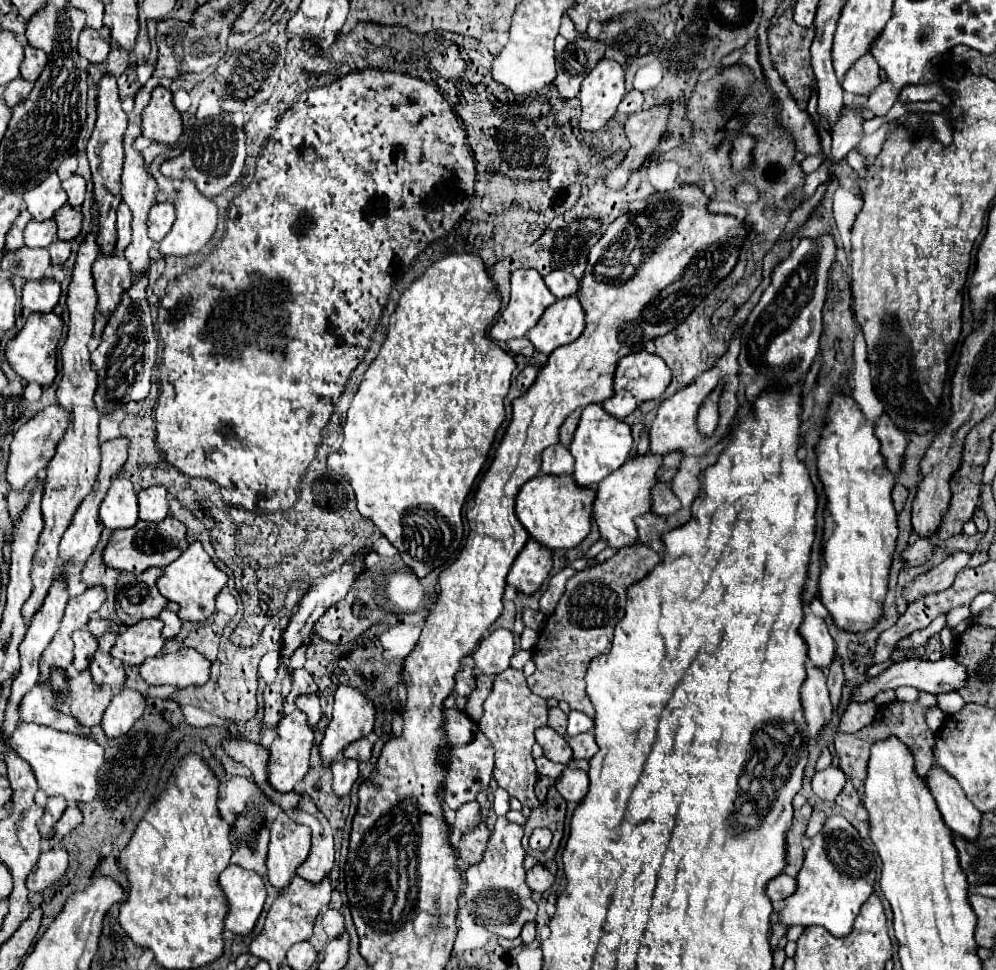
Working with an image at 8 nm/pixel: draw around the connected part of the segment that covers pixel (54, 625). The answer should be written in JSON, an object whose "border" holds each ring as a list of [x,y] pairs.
{"border":[[[56,576],[42,608],[34,614],[30,626],[28,626],[28,632],[20,644],[20,660],[22,660],[22,668],[20,668],[20,676],[16,678],[16,682],[12,682],[12,692],[10,692],[10,698],[8,698],[8,706],[6,706],[6,720],[4,720],[4,730],[2,730],[2,738],[4,742],[8,740],[8,734],[12,734],[12,730],[20,724],[20,702],[22,698],[26,696],[26,692],[30,692],[36,682],[40,680],[40,658],[44,654],[44,648],[48,648],[48,642],[52,640],[52,636],[56,634],[58,630],[58,624],[60,624],[60,618],[64,614],[64,608],[66,608],[66,602],[68,602],[68,586],[66,582],[62,582],[60,576]]]}

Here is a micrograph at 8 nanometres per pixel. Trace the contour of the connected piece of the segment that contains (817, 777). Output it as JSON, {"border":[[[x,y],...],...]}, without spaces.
{"border":[[[826,768],[814,774],[812,790],[822,800],[836,800],[836,796],[844,788],[844,782],[846,782],[846,776],[840,768]]]}

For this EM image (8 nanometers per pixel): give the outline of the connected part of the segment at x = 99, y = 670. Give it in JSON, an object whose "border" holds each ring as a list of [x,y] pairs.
{"border":[[[104,634],[98,638],[98,650],[94,658],[90,660],[90,672],[92,672],[92,682],[98,686],[118,686],[122,688],[126,682],[126,672],[124,666],[118,658],[110,656],[110,648],[116,642],[116,634]]]}

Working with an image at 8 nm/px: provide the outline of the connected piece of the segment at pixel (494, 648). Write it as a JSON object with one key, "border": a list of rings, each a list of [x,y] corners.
{"border":[[[494,630],[488,638],[484,638],[474,650],[472,658],[478,664],[482,674],[500,674],[510,666],[510,658],[514,656],[514,634],[512,630]]]}

